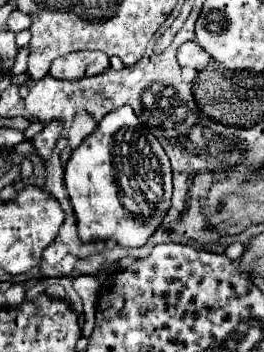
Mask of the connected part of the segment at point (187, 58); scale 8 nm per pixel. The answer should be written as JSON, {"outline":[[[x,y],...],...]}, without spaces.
{"outline":[[[185,42],[179,48],[177,58],[179,58],[181,66],[189,66],[189,68],[195,68],[195,70],[203,70],[211,60],[211,56],[197,42]]]}

